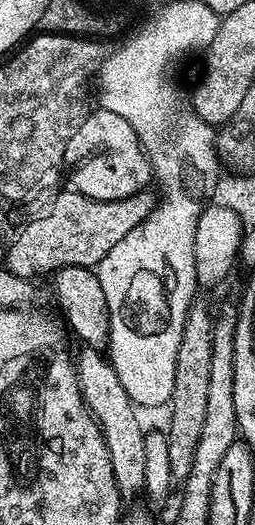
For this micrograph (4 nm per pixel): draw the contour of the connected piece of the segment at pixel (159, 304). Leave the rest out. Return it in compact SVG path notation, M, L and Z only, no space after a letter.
M204 168L202 175L190 180L176 174L164 188L164 200L162 196L155 210L94 269L98 282L102 282L102 294L106 294L110 318L106 355L118 374L118 382L141 409L167 405L172 399L178 342L182 342L186 314L198 291L194 250L202 204L188 192L197 189L207 193L217 179L218 172L212 168Z

